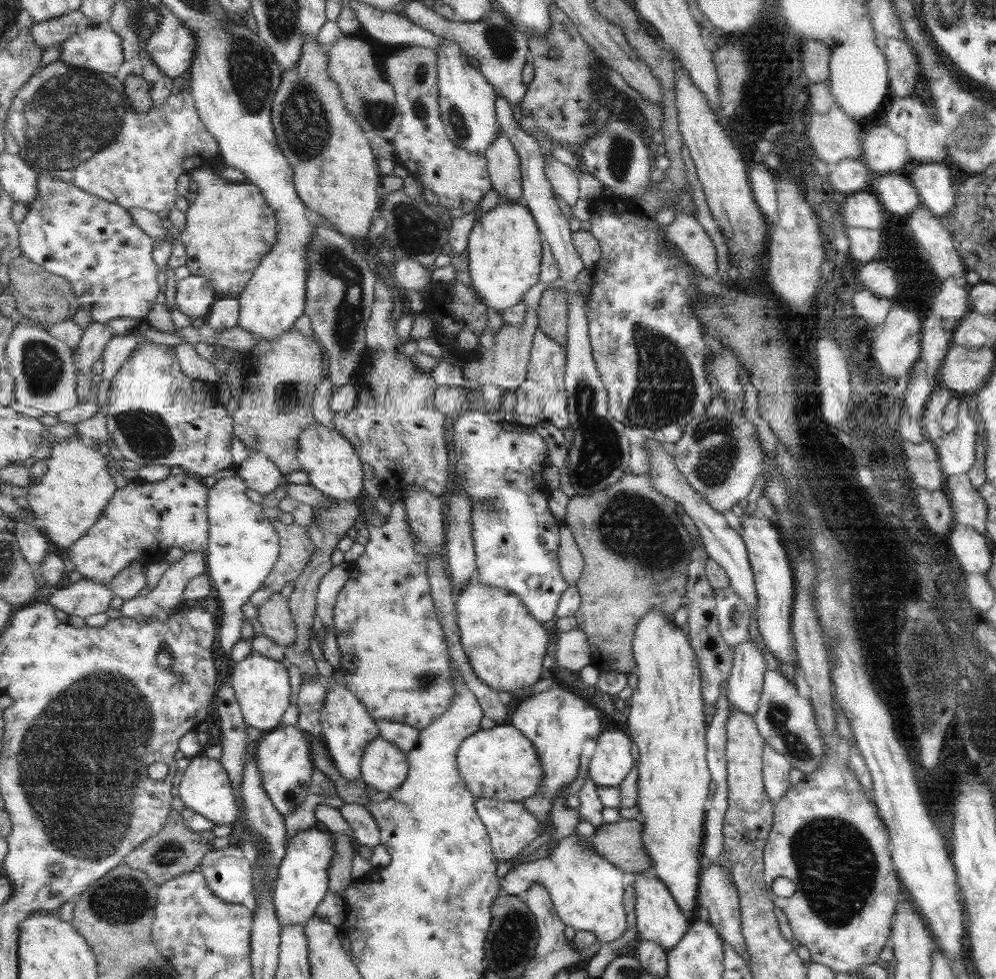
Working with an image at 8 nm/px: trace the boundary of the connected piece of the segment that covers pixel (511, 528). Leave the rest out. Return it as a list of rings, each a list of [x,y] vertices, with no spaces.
[[[475,410],[461,413],[452,428],[455,462],[451,478],[457,472],[460,488],[464,488],[472,500],[472,535],[478,566],[476,578],[481,584],[505,588],[516,594],[539,622],[551,622],[569,584],[561,572],[559,560],[562,528],[550,509],[549,500],[554,490],[547,487],[543,478],[545,467],[550,466],[550,450],[544,436],[535,428],[528,430],[520,423],[510,423],[509,417],[493,422],[491,416]]]

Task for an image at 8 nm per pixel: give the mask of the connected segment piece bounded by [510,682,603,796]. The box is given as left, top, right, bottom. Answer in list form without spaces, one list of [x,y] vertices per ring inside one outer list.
[[[559,682],[549,690],[525,697],[511,716],[511,725],[516,726],[537,747],[544,770],[543,784],[538,795],[555,794],[579,776],[583,744],[601,734],[602,713],[581,696],[562,688]]]

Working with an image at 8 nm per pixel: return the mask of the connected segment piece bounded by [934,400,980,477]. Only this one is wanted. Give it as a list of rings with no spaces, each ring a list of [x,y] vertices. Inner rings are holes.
[[[965,400],[957,406],[957,426],[944,433],[939,446],[936,446],[938,463],[944,477],[966,474],[975,456],[975,445],[980,435],[976,421],[969,418]]]

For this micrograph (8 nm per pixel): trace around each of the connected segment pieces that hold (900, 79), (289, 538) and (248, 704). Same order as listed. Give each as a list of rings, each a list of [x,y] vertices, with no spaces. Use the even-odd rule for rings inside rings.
[[[888,38],[881,47],[886,60],[888,88],[893,97],[909,97],[913,92],[918,66],[905,40]]]
[[[274,515],[271,519],[281,539],[281,552],[263,586],[250,598],[257,608],[281,592],[289,582],[295,584],[316,551],[307,526],[295,522],[283,524],[283,521],[279,521]]]
[[[253,652],[241,662],[233,662],[230,673],[231,686],[236,690],[236,697],[248,726],[254,726],[265,732],[272,731],[282,724],[285,710],[291,706],[291,682],[289,672],[281,661],[267,658]]]

